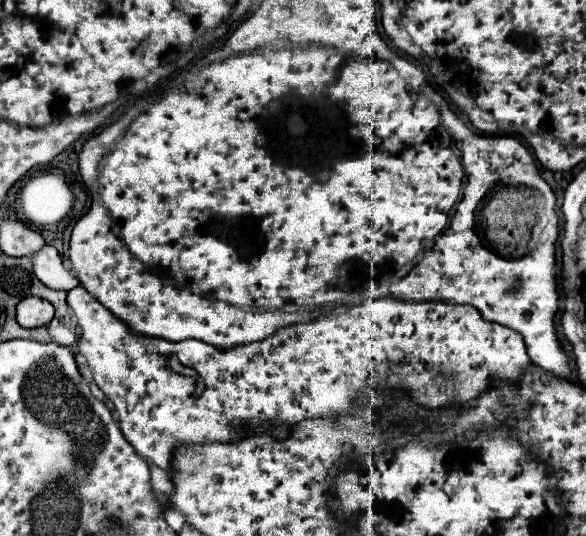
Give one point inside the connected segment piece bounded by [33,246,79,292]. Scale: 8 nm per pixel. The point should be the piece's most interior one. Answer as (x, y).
(47, 265)

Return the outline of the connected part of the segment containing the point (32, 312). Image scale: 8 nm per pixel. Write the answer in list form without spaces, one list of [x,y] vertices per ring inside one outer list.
[[[25,298],[17,304],[17,322],[23,328],[39,328],[53,320],[53,306],[41,298]]]

